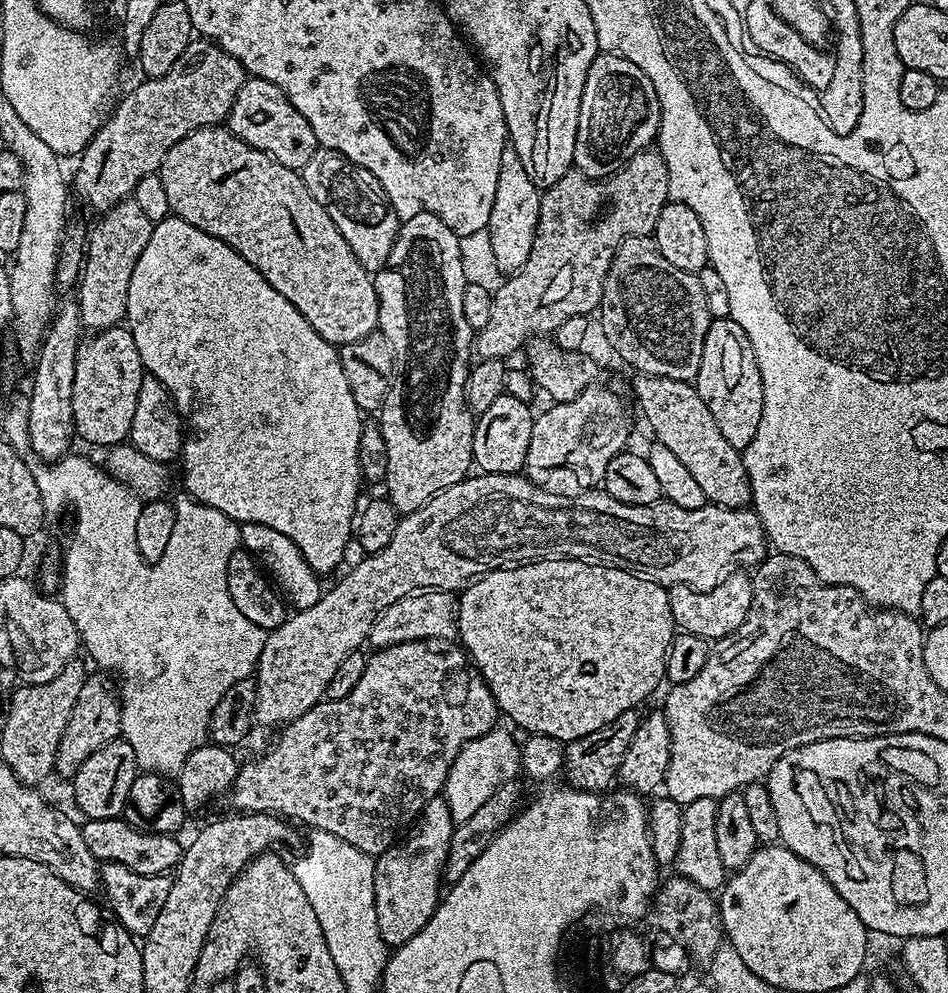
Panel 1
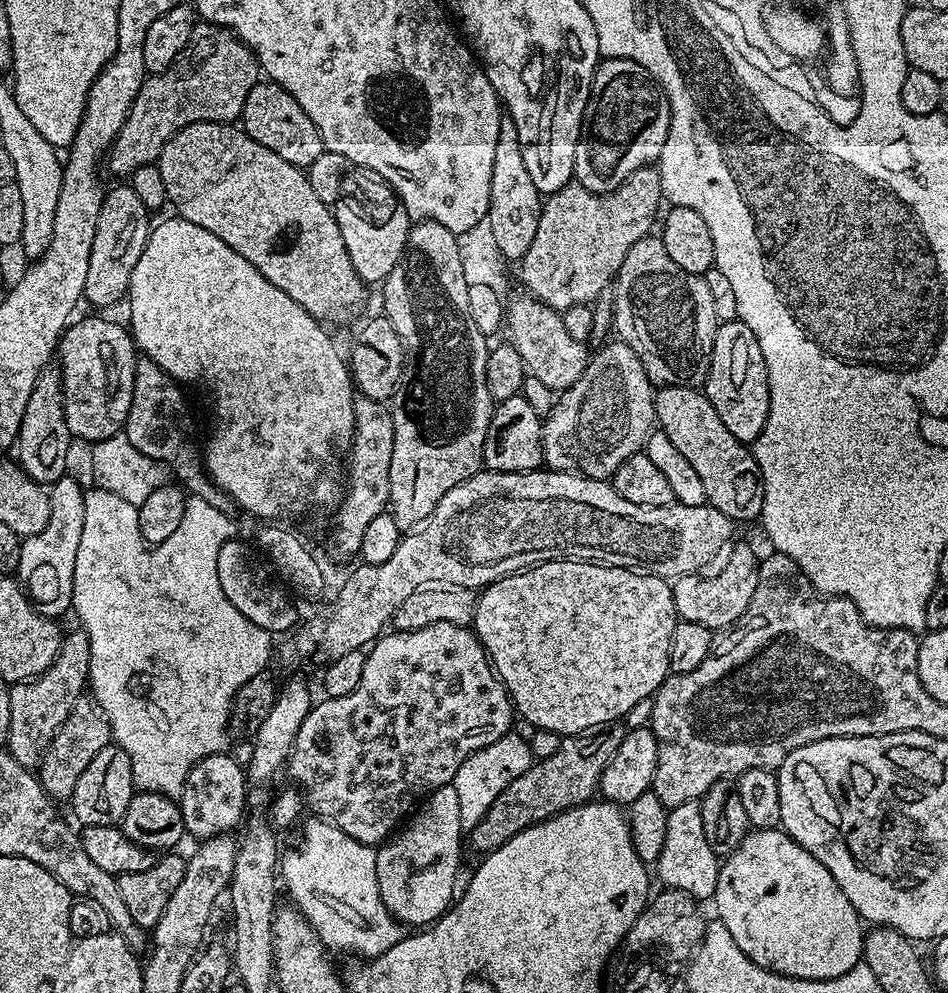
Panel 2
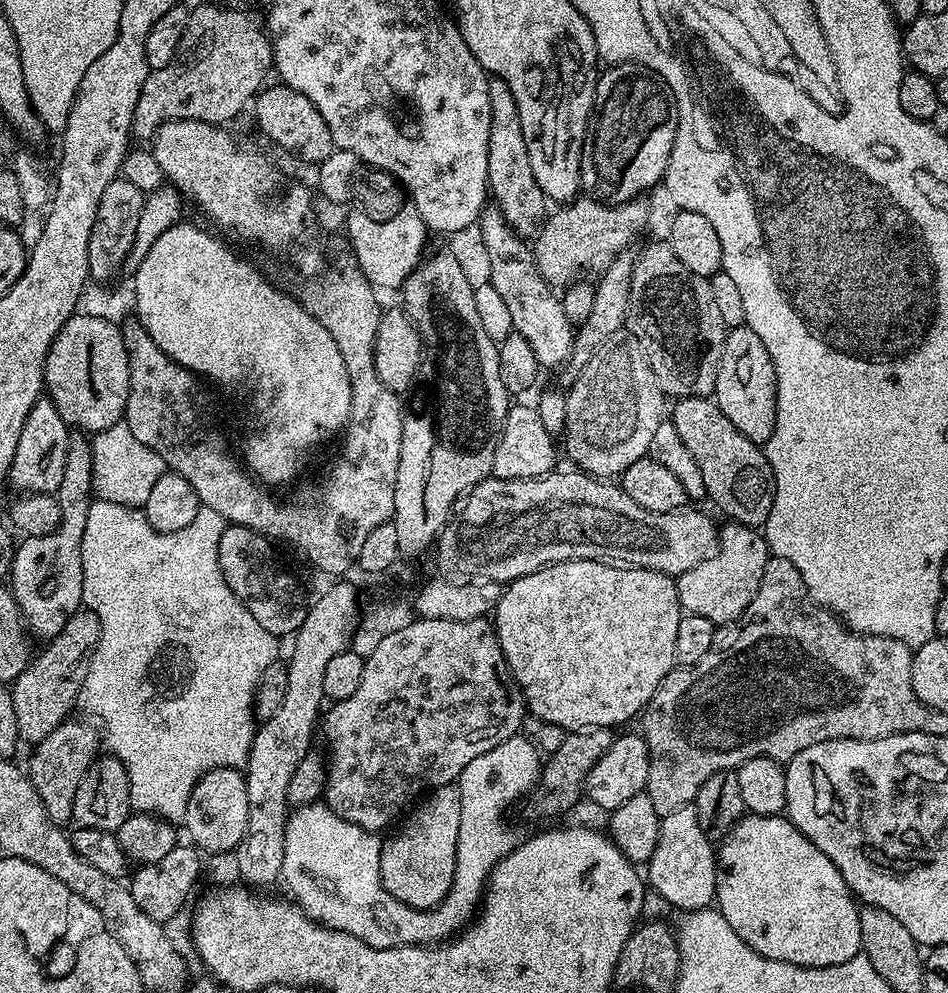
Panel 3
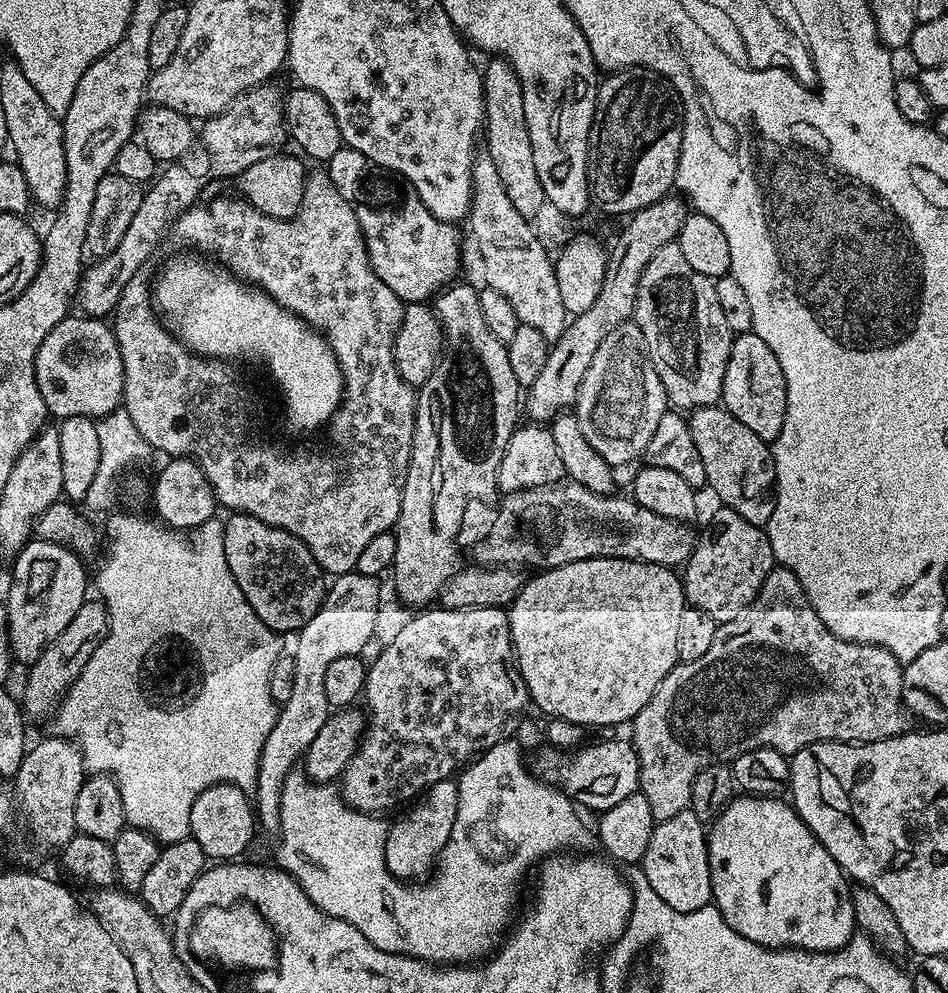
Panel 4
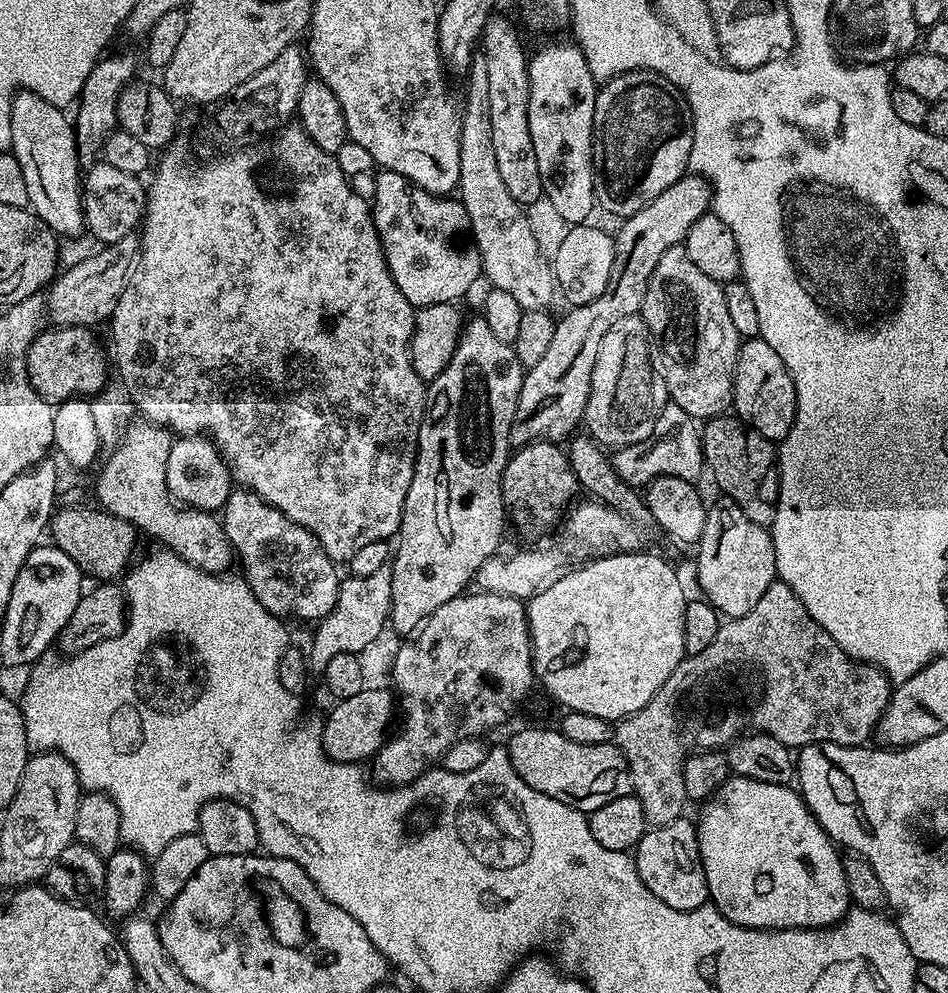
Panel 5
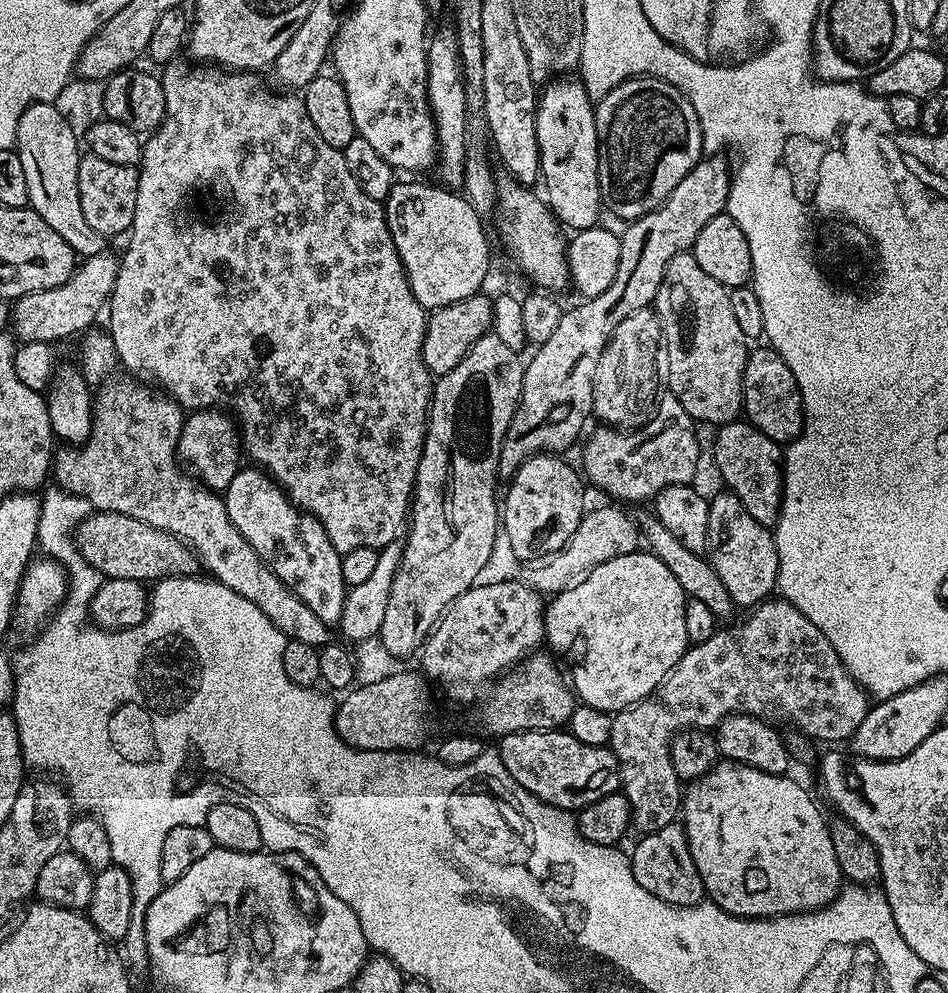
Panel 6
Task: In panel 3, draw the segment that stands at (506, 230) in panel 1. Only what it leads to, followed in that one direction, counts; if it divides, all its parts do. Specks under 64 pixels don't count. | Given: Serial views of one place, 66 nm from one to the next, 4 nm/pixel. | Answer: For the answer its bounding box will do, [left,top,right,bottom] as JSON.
[488,79,546,237]

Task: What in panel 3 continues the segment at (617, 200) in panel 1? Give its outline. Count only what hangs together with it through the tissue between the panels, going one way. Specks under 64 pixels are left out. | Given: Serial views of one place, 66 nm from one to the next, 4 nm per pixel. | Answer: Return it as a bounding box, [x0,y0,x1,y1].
[534,198,648,286]

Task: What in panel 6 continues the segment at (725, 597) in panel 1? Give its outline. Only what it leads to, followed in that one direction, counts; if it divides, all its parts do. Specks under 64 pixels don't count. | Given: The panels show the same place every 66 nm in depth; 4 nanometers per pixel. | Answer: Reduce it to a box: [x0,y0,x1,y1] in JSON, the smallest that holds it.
[708,490,778,610]

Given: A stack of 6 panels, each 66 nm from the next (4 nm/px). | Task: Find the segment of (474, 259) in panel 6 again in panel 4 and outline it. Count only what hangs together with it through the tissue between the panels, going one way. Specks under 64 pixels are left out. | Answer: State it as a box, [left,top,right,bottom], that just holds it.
[355,179,462,305]

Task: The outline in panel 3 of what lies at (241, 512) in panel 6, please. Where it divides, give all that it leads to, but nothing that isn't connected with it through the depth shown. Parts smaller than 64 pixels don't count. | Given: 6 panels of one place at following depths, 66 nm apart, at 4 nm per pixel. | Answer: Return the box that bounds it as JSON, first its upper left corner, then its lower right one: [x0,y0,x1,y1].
[218,524,309,638]

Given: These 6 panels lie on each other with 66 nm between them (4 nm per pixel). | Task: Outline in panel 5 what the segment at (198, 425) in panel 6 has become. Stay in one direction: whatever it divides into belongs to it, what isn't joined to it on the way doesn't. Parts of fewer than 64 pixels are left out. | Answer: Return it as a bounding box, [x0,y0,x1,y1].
[166,434,234,514]

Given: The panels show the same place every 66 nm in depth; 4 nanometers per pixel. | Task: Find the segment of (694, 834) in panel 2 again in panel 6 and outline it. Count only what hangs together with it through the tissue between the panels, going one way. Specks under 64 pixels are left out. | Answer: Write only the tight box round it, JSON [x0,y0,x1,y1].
[630,823,705,906]

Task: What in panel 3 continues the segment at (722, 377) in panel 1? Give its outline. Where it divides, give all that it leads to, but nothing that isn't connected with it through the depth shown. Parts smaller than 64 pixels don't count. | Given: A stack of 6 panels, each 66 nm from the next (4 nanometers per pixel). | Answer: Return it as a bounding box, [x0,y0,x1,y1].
[714,326,776,446]

